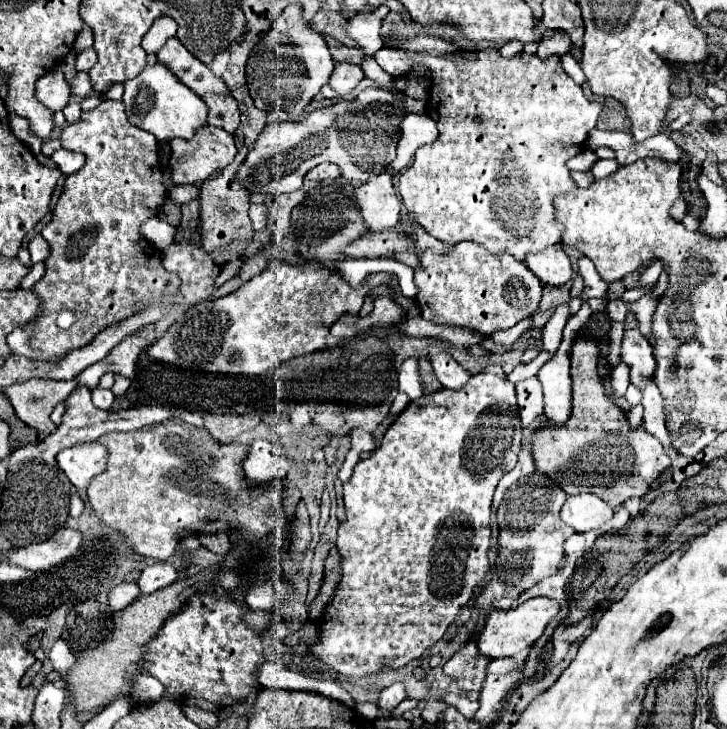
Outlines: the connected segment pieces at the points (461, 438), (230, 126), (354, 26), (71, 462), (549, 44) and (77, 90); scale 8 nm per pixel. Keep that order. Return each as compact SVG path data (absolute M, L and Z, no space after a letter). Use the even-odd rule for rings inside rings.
M488 365L480 373L472 375L462 389L440 389L432 395L424 395L416 401L410 401L410 405L396 417L396 421L388 427L382 441L376 445L376 449L370 453L370 457L360 459L354 467L352 479L344 483L344 503L346 503L346 521L338 527L338 539L336 549L342 557L340 573L342 579L336 587L336 593L328 607L324 609L322 621L320 621L320 641L312 645L308 651L326 663L330 669L336 669L342 677L364 677L372 673L380 673L382 669L398 669L412 659L418 659L424 655L428 647L432 647L436 641L442 639L446 629L428 629L430 625L444 625L456 621L458 611L470 601L474 587L478 581L484 579L488 573L488 547L490 547L490 503L494 489L498 481L516 465L518 449L520 449L520 437L522 437L522 425L518 419L516 409L516 393L514 385L508 381L506 373L500 365Z
M206 95L204 101L208 105L208 125L220 127L230 135L234 135L240 123L236 101L230 95Z
M380 5L372 11L362 11L356 13L352 19L344 23L344 33L356 41L362 49L368 49L368 55L374 55L378 49L384 47L380 27L384 17L388 15L390 9L386 5Z
M80 441L58 453L56 461L76 489L86 489L92 477L106 469L108 451L98 441Z
M556 31L556 35L552 39L542 39L540 41L536 55L540 59L548 59L548 55L562 57L562 55L568 53L568 47L570 47L570 37L564 35L562 31Z
M76 73L70 87L72 87L72 93L80 95L80 97L86 97L86 95L92 93L92 85L90 85L90 79L88 79L86 73Z

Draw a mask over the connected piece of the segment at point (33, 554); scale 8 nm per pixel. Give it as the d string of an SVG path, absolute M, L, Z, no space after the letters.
M62 527L48 541L28 545L22 549L2 551L2 555L12 565L20 565L30 571L48 571L64 561L70 561L79 556L81 548L82 534L77 530Z

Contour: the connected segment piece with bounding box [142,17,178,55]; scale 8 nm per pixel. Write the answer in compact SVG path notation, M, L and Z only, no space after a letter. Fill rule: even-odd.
M158 17L154 21L154 25L150 27L150 31L142 37L142 49L150 55L150 53L158 53L160 47L176 35L176 21L174 19L168 19L168 17Z

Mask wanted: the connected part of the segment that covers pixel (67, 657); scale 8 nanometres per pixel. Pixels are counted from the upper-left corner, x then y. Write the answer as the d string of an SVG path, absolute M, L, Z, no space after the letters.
M58 639L58 641L54 643L54 647L50 649L48 659L52 661L52 667L60 673L60 677L64 679L64 683L66 683L66 687L68 687L68 673L70 673L70 667L74 665L74 655L72 655L68 643L62 641L62 639Z

